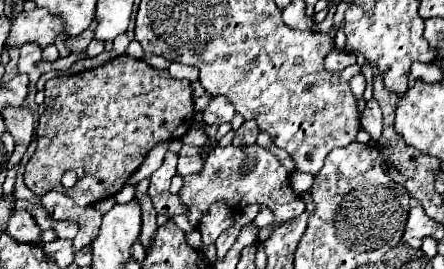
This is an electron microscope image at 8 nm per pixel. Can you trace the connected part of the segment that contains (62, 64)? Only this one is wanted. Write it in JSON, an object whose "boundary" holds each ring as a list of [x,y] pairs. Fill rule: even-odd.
{"boundary":[[[25,43],[21,47],[21,57],[19,57],[19,73],[27,73],[31,85],[39,81],[43,73],[49,73],[51,69],[69,69],[73,61],[69,57],[57,59],[55,63],[47,63],[41,59],[41,47],[35,47],[35,43]]]}

